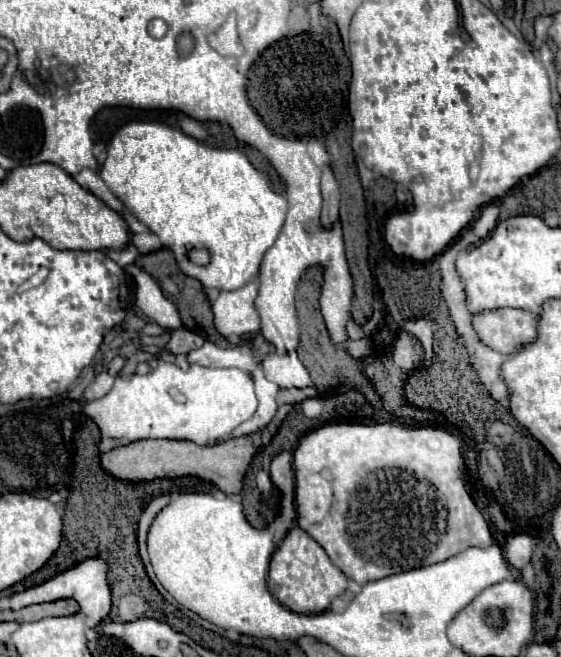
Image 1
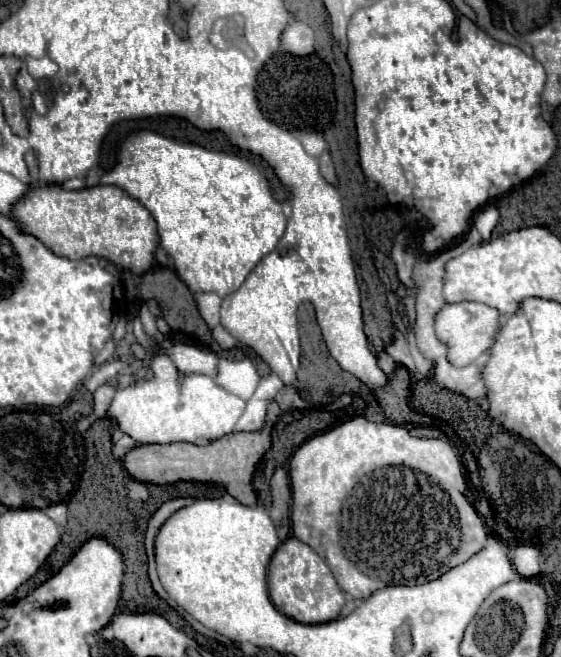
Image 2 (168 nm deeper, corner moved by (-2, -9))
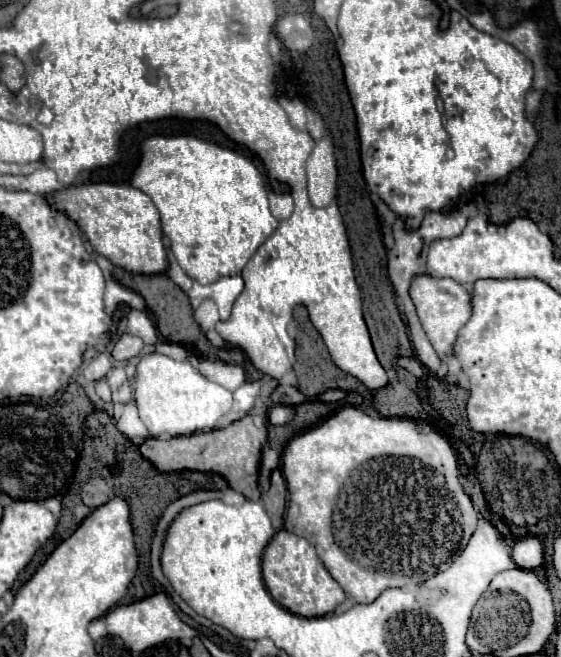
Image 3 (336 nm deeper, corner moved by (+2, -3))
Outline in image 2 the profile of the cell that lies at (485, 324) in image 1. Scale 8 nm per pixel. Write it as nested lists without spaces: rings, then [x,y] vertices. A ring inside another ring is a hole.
[[[454,303],[454,305],[444,305],[444,309],[436,315],[436,333],[438,339],[448,343],[450,353],[448,359],[464,367],[468,363],[478,361],[482,355],[488,353],[492,347],[492,341],[496,341],[496,333],[500,331],[502,325],[502,313],[498,309],[492,309],[482,303]]]

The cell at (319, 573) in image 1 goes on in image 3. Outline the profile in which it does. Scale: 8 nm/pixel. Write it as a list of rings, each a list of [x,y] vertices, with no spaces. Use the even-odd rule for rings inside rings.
[[[280,529],[268,543],[262,556],[262,576],[270,595],[288,611],[302,617],[322,617],[332,613],[344,599],[346,593],[324,569],[316,555],[316,549],[302,537]]]

